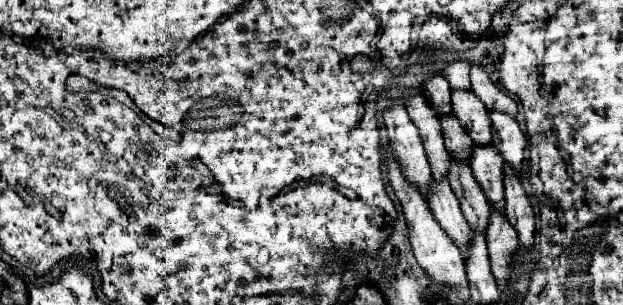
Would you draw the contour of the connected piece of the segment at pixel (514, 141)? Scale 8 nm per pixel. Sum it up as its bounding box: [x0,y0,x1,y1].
[489,110,525,172]

